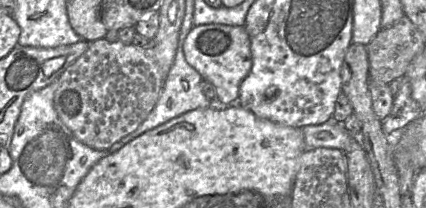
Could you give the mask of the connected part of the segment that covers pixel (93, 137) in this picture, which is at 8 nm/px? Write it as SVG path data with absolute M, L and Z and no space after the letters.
M106 38L97 39L89 42L89 47L76 61L74 61L57 80L58 87L54 94L54 108L63 124L72 132L74 137L81 143L96 150L107 150L114 143L121 140L126 135L134 132L142 122L148 117L162 92L163 82L160 68L157 62L155 51L151 44L147 48L137 48L133 44L124 44L121 41L109 42Z

